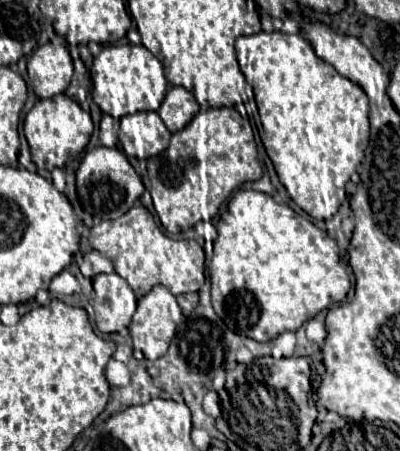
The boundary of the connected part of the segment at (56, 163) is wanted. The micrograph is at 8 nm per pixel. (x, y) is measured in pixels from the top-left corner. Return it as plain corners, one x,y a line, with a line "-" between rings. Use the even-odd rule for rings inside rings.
56,95
52,99
38,101
24,117
24,135
30,145
32,161
36,163
36,167
48,171
52,171
54,167
64,167
68,157
80,155
90,141
92,129
94,127
90,113
82,111
82,107
66,95

